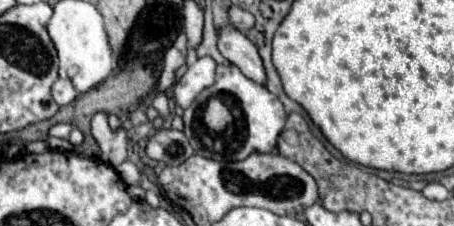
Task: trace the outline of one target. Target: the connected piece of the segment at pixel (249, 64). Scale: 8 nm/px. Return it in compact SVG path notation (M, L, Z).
M232 24L218 30L218 50L224 58L236 64L244 76L252 78L258 84L266 82L266 72L256 46L244 32L234 28Z

